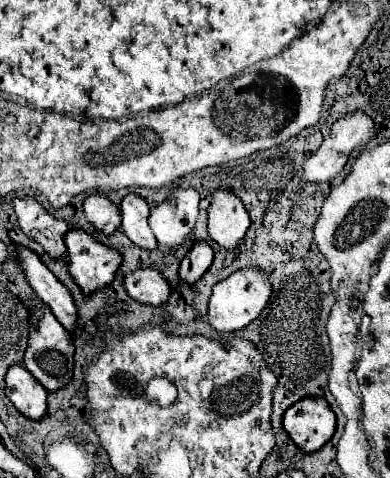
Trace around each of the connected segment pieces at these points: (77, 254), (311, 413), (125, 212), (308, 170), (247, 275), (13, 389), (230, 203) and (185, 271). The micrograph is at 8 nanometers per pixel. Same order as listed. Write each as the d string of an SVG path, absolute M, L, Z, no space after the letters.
M71 230L65 236L69 272L83 292L105 288L113 282L117 268L121 266L121 252L107 248L85 230Z
M303 398L283 414L283 428L305 452L319 450L335 432L335 414L327 400Z
M127 194L121 202L121 216L123 216L123 232L129 236L129 240L141 248L155 250L157 240L147 224L149 216L149 204L137 196L137 194Z
M361 110L349 112L335 120L321 148L305 162L305 180L327 182L335 178L337 172L341 172L347 164L351 152L359 146L365 146L373 136L373 118Z
M249 266L249 268L235 270L231 276L227 276L225 280L213 286L213 292L209 298L209 324L217 332L241 330L261 314L269 298L271 298L271 280L259 268Z
M13 364L5 374L5 394L13 406L31 420L41 420L47 412L47 390L21 364Z
M217 190L209 206L209 234L225 250L235 250L251 220L241 200L229 190Z
M197 240L197 244L193 244L193 248L187 252L187 256L181 262L179 268L181 280L189 284L197 282L211 266L211 262L213 262L213 248L205 240Z

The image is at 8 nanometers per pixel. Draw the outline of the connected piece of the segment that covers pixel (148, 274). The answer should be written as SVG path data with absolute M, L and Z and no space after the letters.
M141 268L131 272L125 278L125 288L133 300L151 306L167 302L171 294L169 282L161 276L161 272L157 272L157 268Z

